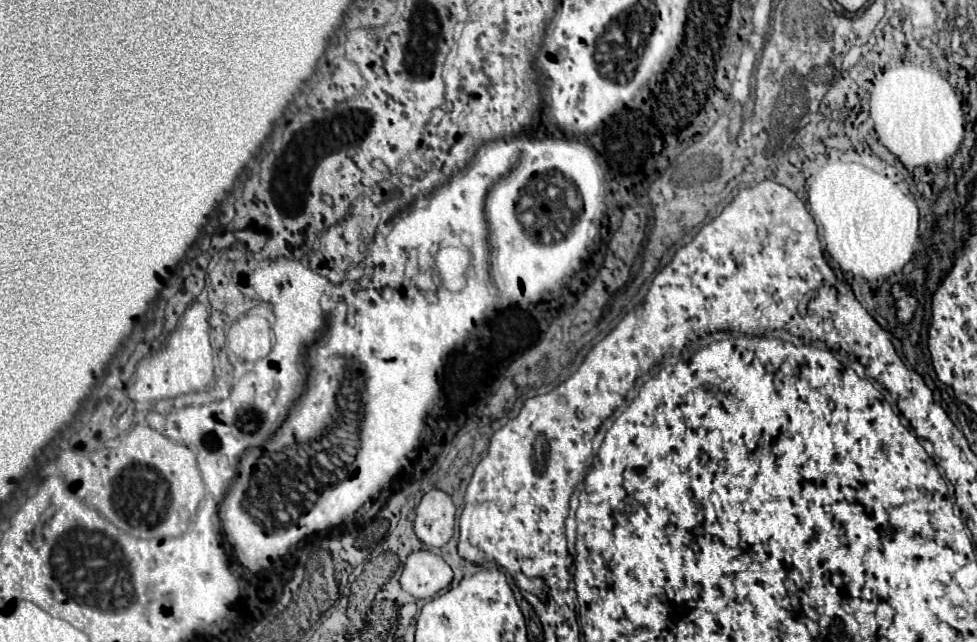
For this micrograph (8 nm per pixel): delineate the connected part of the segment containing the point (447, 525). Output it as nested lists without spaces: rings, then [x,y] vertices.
[[[432,489],[416,509],[414,533],[428,547],[444,547],[454,533],[456,507],[444,491]]]

